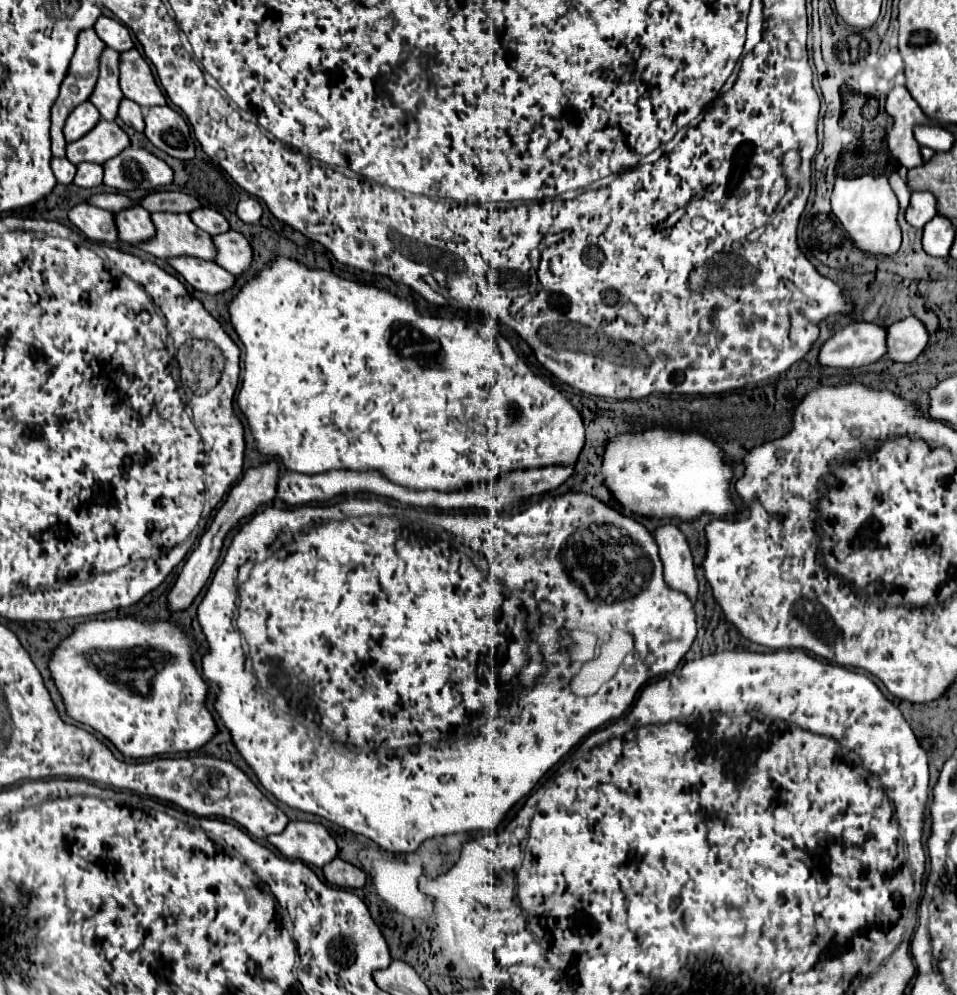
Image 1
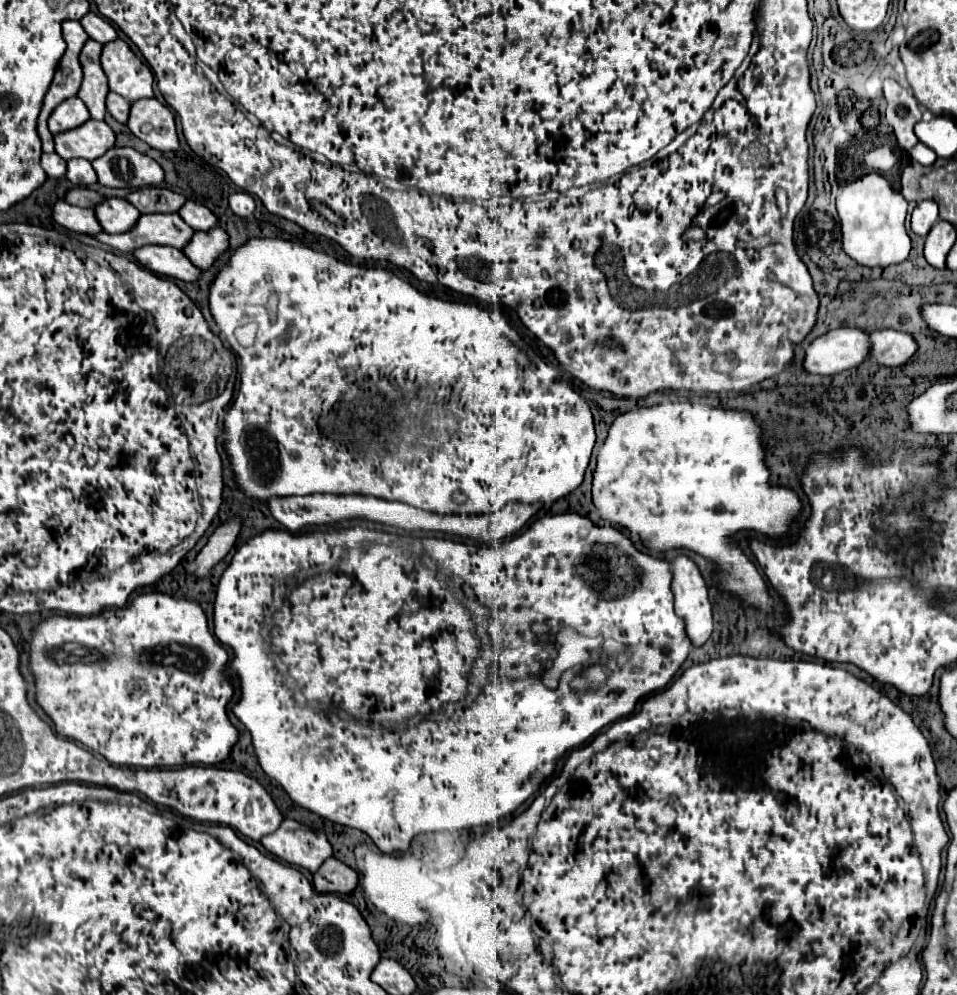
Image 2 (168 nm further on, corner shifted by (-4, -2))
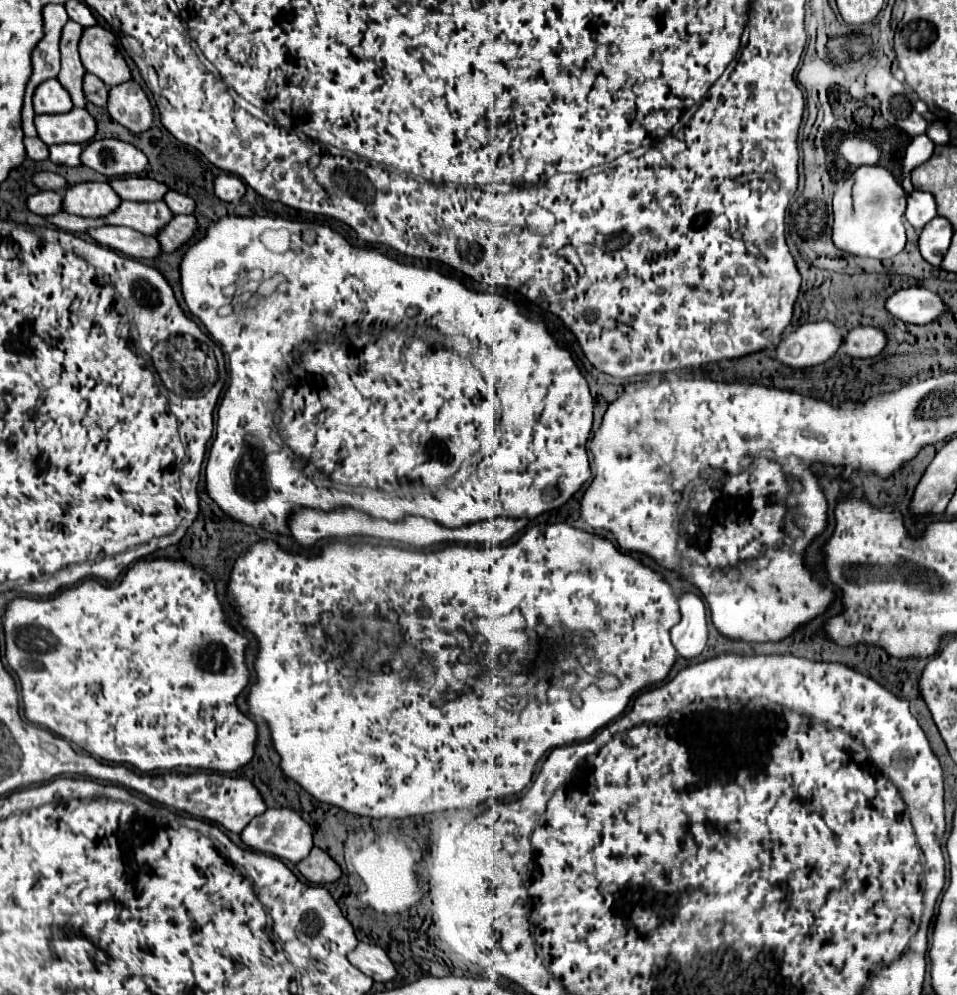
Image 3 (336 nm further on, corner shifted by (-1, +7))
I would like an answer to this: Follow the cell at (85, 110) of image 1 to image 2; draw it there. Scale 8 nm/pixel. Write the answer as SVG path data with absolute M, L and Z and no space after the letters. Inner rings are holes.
M78 97L64 99L48 117L50 133L62 133L64 129L72 129L80 125L80 121L88 121L88 109Z

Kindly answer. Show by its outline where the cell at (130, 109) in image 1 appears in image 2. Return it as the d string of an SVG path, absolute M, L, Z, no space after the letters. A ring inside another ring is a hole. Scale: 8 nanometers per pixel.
M108 93L108 97L106 97L106 111L108 111L118 123L126 123L128 105L130 105L130 101L124 101L124 99L122 99L120 95L116 95L116 93Z

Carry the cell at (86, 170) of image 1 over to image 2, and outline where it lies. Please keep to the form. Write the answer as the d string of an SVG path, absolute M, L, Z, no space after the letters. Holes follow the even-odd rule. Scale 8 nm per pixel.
M68 159L66 161L66 179L72 185L92 185L98 181L92 165L86 159Z

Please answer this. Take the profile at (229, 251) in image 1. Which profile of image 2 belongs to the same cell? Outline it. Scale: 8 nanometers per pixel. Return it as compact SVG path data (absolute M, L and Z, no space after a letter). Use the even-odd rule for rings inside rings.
M212 227L208 231L196 231L192 239L186 243L182 253L190 259L198 269L208 269L214 261L228 249L228 235L220 227Z

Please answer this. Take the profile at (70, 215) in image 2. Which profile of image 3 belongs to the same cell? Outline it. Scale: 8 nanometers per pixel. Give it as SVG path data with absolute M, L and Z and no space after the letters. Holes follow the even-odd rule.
M37 192L29 196L27 206L35 214L53 216L57 212L63 212L63 196L59 192Z

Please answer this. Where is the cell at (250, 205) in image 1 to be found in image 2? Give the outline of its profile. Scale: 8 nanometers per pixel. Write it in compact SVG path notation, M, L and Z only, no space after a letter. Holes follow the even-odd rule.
M232 193L228 197L228 205L230 209L238 215L238 217L248 217L254 213L254 199L248 193Z

